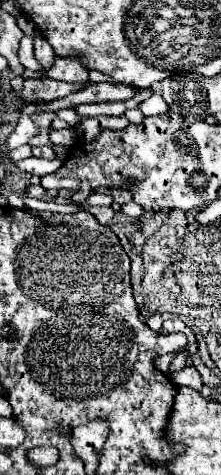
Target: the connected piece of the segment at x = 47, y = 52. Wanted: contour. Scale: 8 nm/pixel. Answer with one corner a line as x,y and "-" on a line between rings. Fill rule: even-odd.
34,37
34,55
36,55
36,59
40,61
40,65
44,67
44,69
50,69
52,65
54,65
54,59
56,59
56,55
54,55
54,49
52,49
52,45
48,45
48,41
44,39
44,37

